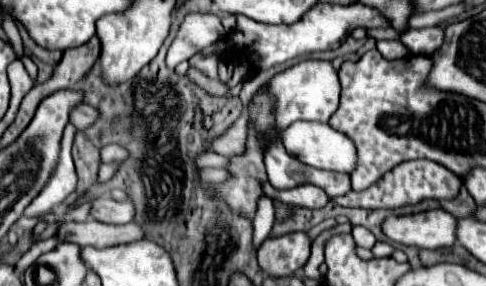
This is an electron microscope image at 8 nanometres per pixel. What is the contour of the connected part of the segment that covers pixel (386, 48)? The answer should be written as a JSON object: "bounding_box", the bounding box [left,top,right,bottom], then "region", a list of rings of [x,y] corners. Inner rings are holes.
{"bounding_box":[378,40,410,60],"region":[[[380,40],[378,42],[378,52],[386,60],[398,60],[398,58],[406,58],[410,54],[410,50],[400,40]]]}

